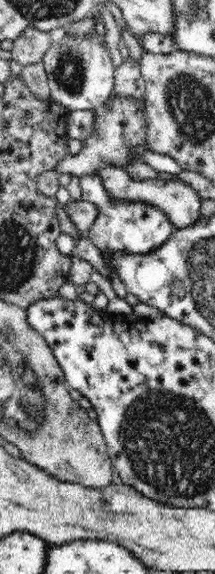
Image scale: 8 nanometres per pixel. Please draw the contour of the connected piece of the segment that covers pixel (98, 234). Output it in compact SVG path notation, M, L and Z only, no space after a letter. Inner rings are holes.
M85 174L79 177L79 185L81 185L82 199L92 202L98 210L97 218L93 226L85 233L87 238L100 250L101 256L104 258L105 267L111 271L111 286L115 290L115 294L119 298L124 298L126 289L121 282L116 270L113 270L111 261L107 260L107 254L111 254L115 250L125 250L129 254L149 254L156 247L161 246L171 238L171 234L177 229L175 225L169 221L165 213L161 209L149 203L121 201L119 199L111 199L101 177L95 174Z

